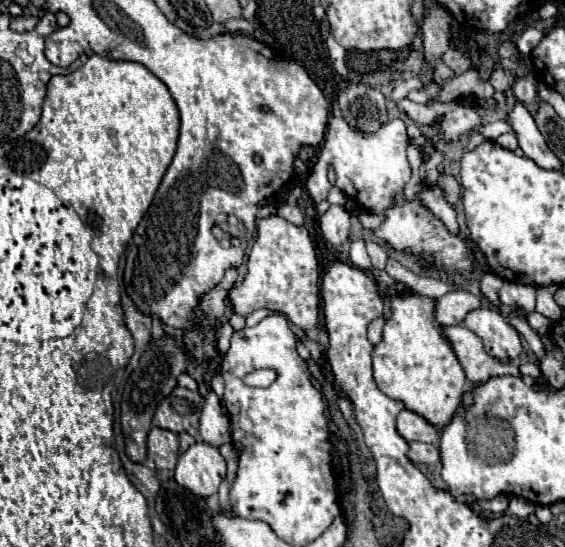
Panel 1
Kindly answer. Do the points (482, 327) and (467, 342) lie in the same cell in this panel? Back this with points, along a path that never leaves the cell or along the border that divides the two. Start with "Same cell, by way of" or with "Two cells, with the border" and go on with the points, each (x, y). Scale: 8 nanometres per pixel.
Two cells, with the border (463, 324), (469, 331), (472, 331), (481, 339), (483, 349), (491, 357), (502, 362)

